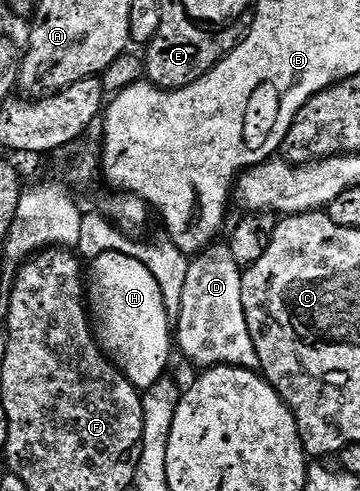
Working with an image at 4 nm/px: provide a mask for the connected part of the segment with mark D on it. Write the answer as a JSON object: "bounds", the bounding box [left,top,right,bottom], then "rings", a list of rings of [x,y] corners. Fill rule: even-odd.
{"bounds":[174,242,260,371],"rings":[[[220,242],[209,244],[189,262],[174,339],[179,352],[181,349],[200,369],[223,365],[256,371],[260,362],[242,305],[243,270],[234,261],[231,246]]]}

